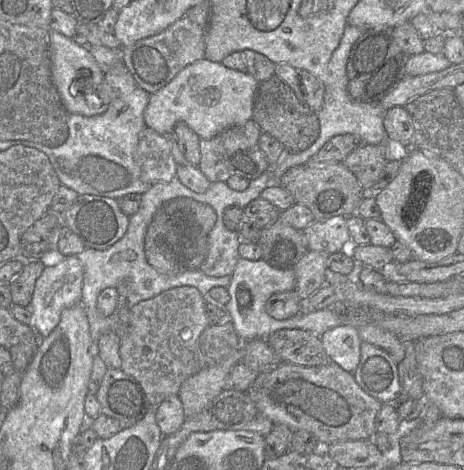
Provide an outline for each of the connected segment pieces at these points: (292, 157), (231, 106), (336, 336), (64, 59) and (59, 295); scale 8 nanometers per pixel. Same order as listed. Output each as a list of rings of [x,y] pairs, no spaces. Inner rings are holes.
[[[346,25],[340,43],[333,52],[328,66],[328,76],[324,83],[324,102],[322,108],[317,113],[319,120],[319,135],[315,142],[304,151],[285,151],[281,160],[277,164],[271,166],[271,185],[279,185],[280,178],[288,169],[307,163],[325,143],[335,136],[341,134],[353,135],[358,139],[360,144],[379,145],[386,143],[387,133],[384,128],[383,119],[387,110],[381,106],[380,102],[369,104],[358,103],[350,97],[347,91],[347,59],[354,43],[362,33],[363,29]]]
[[[208,59],[197,60],[177,73],[166,86],[150,95],[144,111],[146,127],[161,135],[171,135],[176,124],[183,122],[200,139],[212,139],[253,118],[253,99],[258,84],[248,72],[229,69],[222,63]]]
[[[340,325],[327,330],[320,340],[331,361],[353,374],[361,359],[362,341],[358,329],[350,325]]]
[[[50,30],[49,38],[52,80],[66,111],[69,114],[79,114],[87,117],[104,113],[108,105],[103,104],[96,94],[91,94],[91,88],[92,92],[95,92],[98,86],[104,82],[105,73],[103,73],[93,55],[89,52],[88,46],[78,45],[72,38],[56,31]],[[79,78],[84,79],[86,84],[83,86],[77,84],[75,87]]]
[[[75,256],[58,257],[58,261],[51,266],[45,266],[41,276],[36,280],[30,303],[32,311],[31,328],[37,330],[46,338],[60,322],[64,309],[81,302],[83,283],[83,267]]]

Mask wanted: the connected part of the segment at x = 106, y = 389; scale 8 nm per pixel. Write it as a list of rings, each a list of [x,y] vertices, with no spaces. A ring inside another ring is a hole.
[[[109,368],[106,371],[96,392],[96,398],[101,405],[101,414],[118,420],[122,428],[138,423],[145,417],[151,407],[141,385],[135,378],[127,375],[121,369]]]

